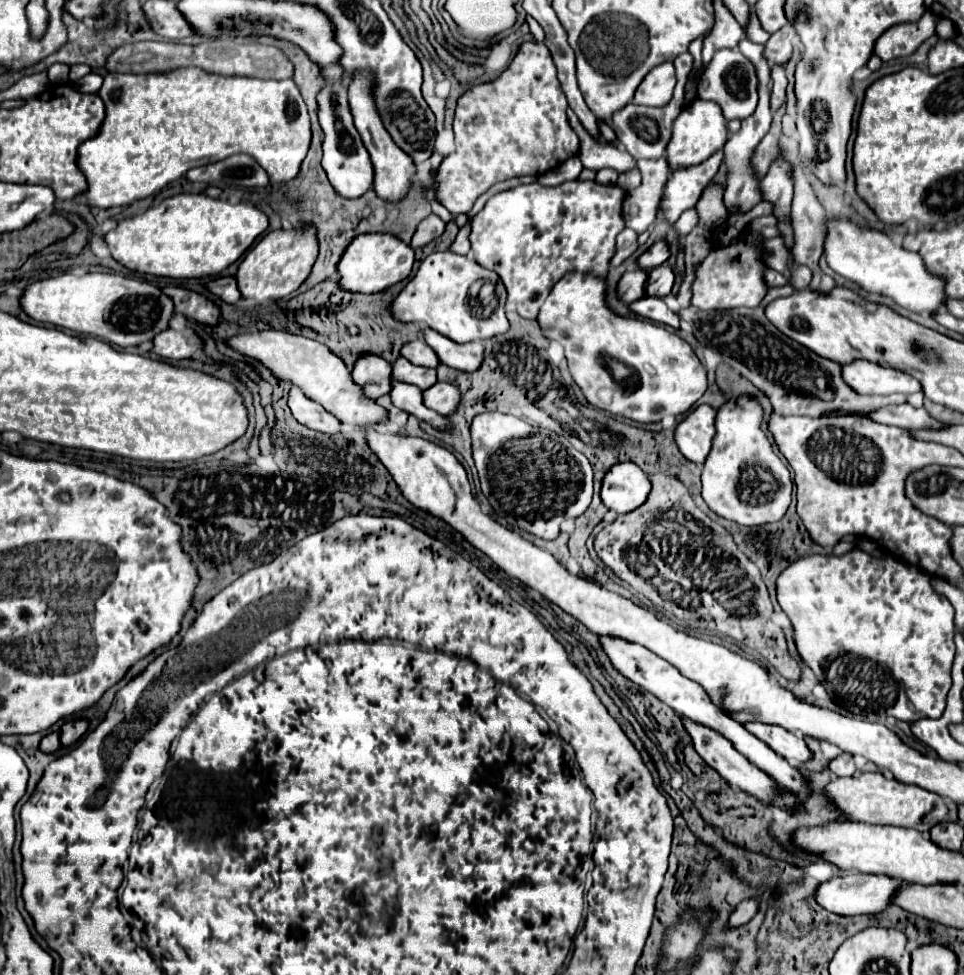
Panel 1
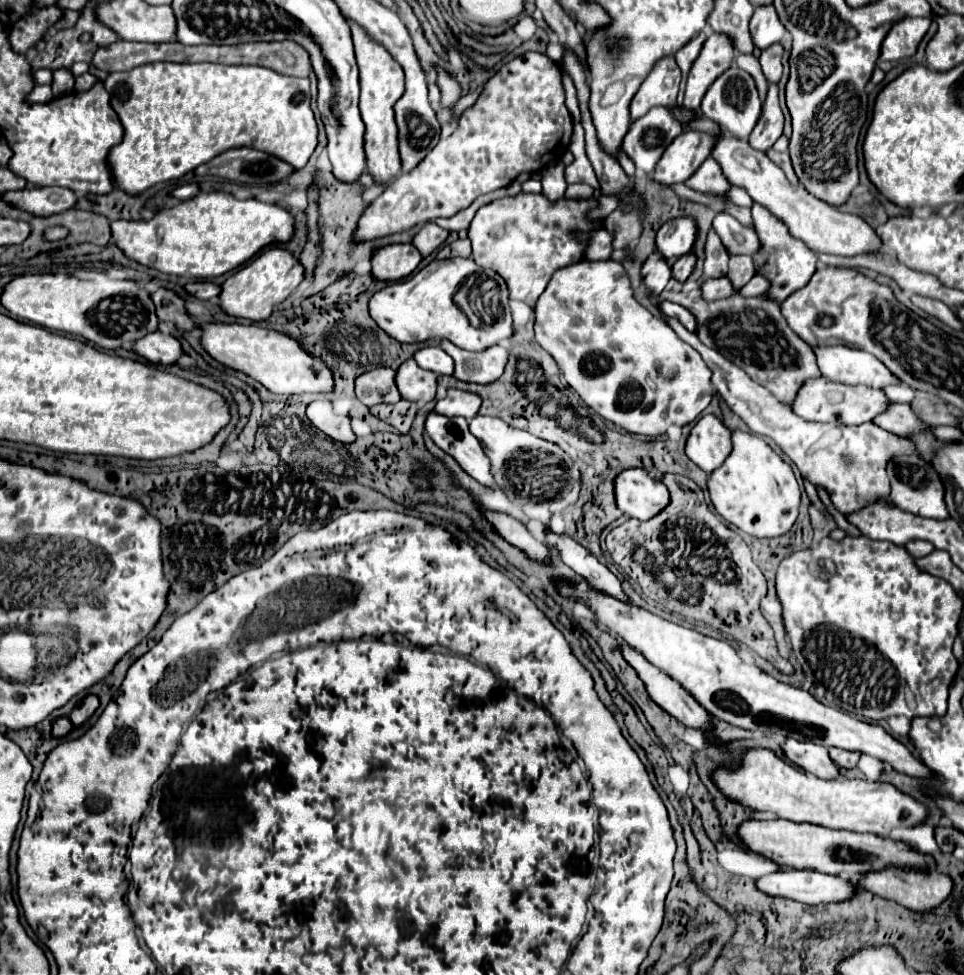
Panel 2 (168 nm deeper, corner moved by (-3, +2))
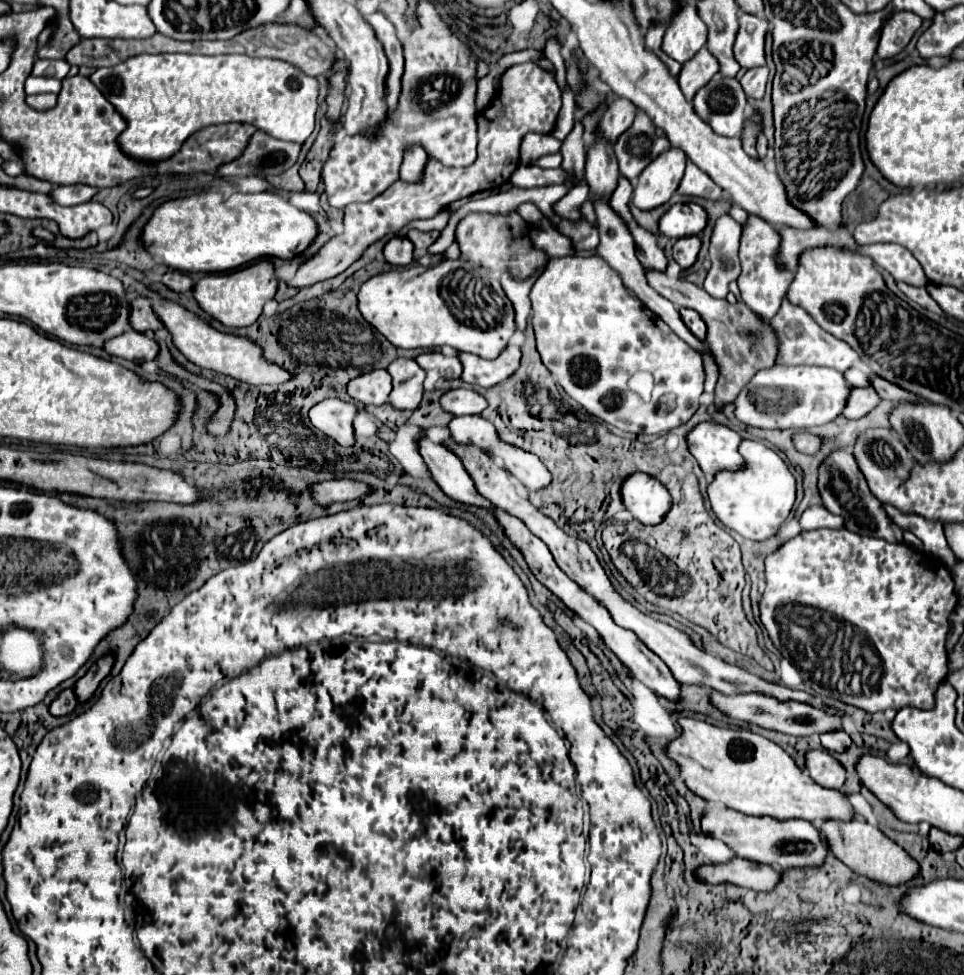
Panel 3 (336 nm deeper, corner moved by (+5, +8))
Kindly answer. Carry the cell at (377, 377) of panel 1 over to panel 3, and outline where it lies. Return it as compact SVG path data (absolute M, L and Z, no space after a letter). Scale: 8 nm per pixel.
M372 370L348 382L350 398L366 404L366 406L380 406L386 402L392 390L390 374L386 370Z

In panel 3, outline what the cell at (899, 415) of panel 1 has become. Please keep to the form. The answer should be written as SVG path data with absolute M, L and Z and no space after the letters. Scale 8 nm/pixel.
M780 366L760 370L736 398L736 418L752 428L812 428L832 422L848 404L850 384L834 368Z

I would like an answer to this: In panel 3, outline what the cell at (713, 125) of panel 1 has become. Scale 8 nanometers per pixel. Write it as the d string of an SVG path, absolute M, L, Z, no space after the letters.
M674 146L654 158L654 162L650 162L640 174L638 186L632 194L634 206L640 210L652 210L668 202L684 176L684 166L686 154Z

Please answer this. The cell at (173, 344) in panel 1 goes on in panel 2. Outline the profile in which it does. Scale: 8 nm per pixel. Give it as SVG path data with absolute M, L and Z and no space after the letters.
M152 332L146 334L142 340L136 340L132 350L146 358L148 362L154 364L172 364L182 356L182 348L180 342L168 334L160 334L160 332Z

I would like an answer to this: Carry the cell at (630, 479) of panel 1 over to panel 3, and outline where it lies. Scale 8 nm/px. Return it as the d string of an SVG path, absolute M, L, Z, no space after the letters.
M634 472L622 482L622 504L642 524L658 524L670 510L666 486L644 472Z

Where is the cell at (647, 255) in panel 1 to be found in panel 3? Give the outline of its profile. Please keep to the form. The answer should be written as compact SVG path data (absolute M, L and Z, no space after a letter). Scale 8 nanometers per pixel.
M692 202L690 206L684 206L684 204L670 206L670 210L658 222L660 234L670 238L672 242L686 236L694 236L704 226L706 226L706 212L698 204L692 204Z

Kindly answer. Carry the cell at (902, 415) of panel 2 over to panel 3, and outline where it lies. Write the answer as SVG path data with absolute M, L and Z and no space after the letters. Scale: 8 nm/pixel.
M852 388L850 392L850 406L846 406L846 418L864 418L880 404L880 396L874 388Z

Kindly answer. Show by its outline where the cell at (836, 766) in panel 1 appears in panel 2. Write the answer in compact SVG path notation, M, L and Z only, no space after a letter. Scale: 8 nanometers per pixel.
M830 748L830 758L842 766L842 768L854 768L860 754L858 752L850 752L850 750L842 750L842 748Z

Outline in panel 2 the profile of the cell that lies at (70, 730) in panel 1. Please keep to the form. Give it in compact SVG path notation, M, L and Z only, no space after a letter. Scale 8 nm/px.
M88 694L76 708L74 708L74 712L70 714L70 720L72 720L72 724L74 726L80 726L82 722L86 722L92 714L94 714L94 710L100 706L100 702L98 702L98 696L92 696L92 694Z

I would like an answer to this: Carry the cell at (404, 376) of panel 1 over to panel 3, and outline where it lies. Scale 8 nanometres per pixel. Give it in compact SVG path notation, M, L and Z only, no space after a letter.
M396 358L388 366L388 374L392 376L394 386L388 396L388 402L396 410L414 410L422 400L422 382L426 378L426 372L416 364L416 360Z

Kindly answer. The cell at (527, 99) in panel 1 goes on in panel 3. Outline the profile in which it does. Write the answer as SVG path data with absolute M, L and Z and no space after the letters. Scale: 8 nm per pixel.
M532 62L510 66L500 78L498 96L492 100L492 104L486 110L482 110L476 116L478 158L474 164L466 168L454 168L454 166L444 166L436 158L428 156L420 182L396 180L394 186L388 186L384 194L378 194L372 202L346 206L344 232L330 238L314 258L306 260L288 284L294 288L306 288L306 286L312 286L314 282L322 282L330 276L336 276L344 272L356 258L360 258L362 252L372 242L384 238L386 234L398 234L404 226L408 226L414 220L432 218L460 198L502 186L504 182L510 180L512 172L518 168L522 138L528 132L550 134L556 126L560 106L562 106L560 88L556 78L550 72L542 70L540 66Z

